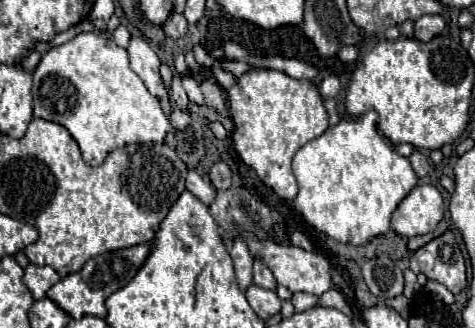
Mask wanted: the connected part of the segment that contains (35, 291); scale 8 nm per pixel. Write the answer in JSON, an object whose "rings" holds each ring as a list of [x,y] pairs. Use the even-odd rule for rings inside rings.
{"rings":[[[28,264],[26,268],[26,276],[24,276],[26,286],[30,288],[34,300],[42,300],[46,298],[46,292],[60,282],[60,276],[54,268],[50,266],[36,266],[36,264]]]}

